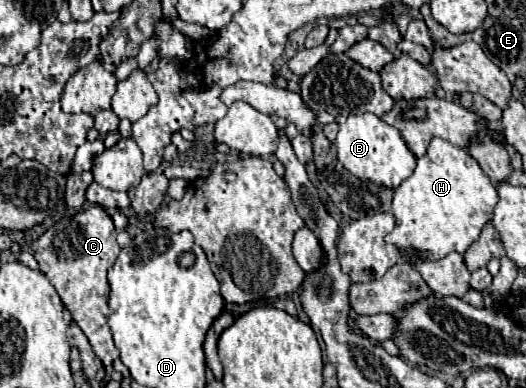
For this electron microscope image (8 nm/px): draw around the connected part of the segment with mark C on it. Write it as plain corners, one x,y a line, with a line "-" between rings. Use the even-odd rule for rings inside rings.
89,206
77,212
73,218
61,218
31,244
33,256
39,262
39,270
51,280
75,324
87,336
95,356
105,366
113,364
119,358
119,350
113,344
113,336
107,326
107,270
115,264
121,250
115,236
117,230
111,216
101,206

